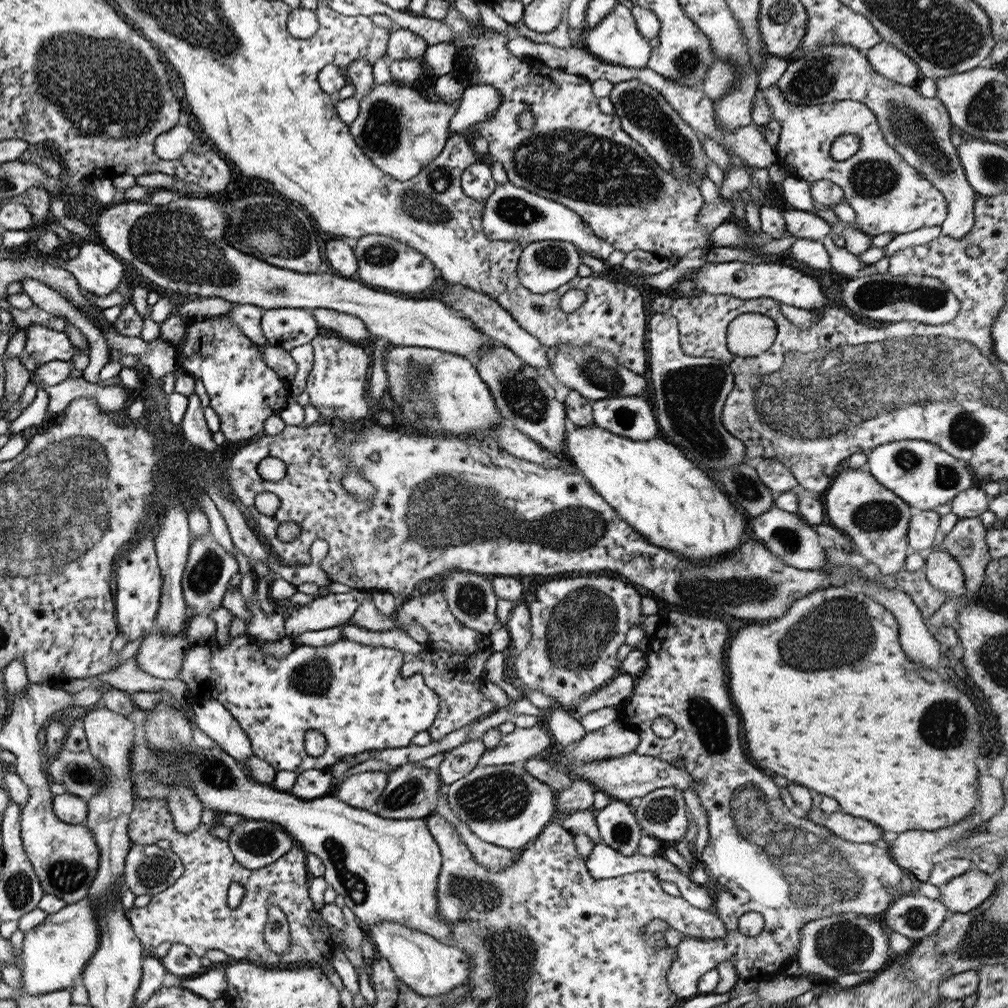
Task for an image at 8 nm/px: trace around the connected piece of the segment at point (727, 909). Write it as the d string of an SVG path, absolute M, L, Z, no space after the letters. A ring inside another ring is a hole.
M667 612L650 637L649 650L645 652L646 667L632 692L619 705L621 712L617 714L618 721L639 735L639 744L633 750L635 754L653 756L671 764L677 758L683 760L683 769L695 781L695 794L707 815L707 845L697 855L697 863L705 866L709 882L715 886L714 912L725 926L725 935L716 939L679 941L675 947L675 959L665 975L667 986L677 1000L698 994L698 978L723 960L733 966L739 980L762 983L769 977L782 975L784 967L796 960L799 930L803 924L839 912L863 917L881 914L896 898L891 893L893 884L901 880L901 867L891 860L886 846L846 842L828 832L825 826L792 815L779 798L779 781L753 765L746 756L739 738L739 718L725 688L725 640L727 626L719 620ZM659 715L669 718L675 726L673 735L668 738L659 738L651 731L651 720ZM745 912L759 912L763 918L763 928L753 937L737 930L737 919Z

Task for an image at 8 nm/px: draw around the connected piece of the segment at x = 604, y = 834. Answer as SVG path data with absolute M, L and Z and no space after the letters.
M611 800L605 808L594 812L593 817L601 843L613 848L621 856L636 853L643 833L637 826L631 803Z

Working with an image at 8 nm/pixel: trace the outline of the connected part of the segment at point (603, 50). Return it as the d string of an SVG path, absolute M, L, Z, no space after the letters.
M619 2L611 8L611 12L599 20L599 24L589 31L584 31L584 42L588 52L599 61L631 69L645 68L651 52L647 39L643 38L636 29L630 9Z

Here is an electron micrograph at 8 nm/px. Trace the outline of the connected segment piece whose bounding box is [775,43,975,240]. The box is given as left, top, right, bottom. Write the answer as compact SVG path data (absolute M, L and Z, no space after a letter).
M831 43L787 60L787 67L775 84L777 93L793 106L818 106L837 101L863 104L875 118L882 140L911 168L921 173L946 202L946 219L940 234L961 240L974 226L975 194L966 181L956 149L949 140L950 121L945 108L935 98L924 98L914 86L903 86L876 74L862 51L851 45Z

